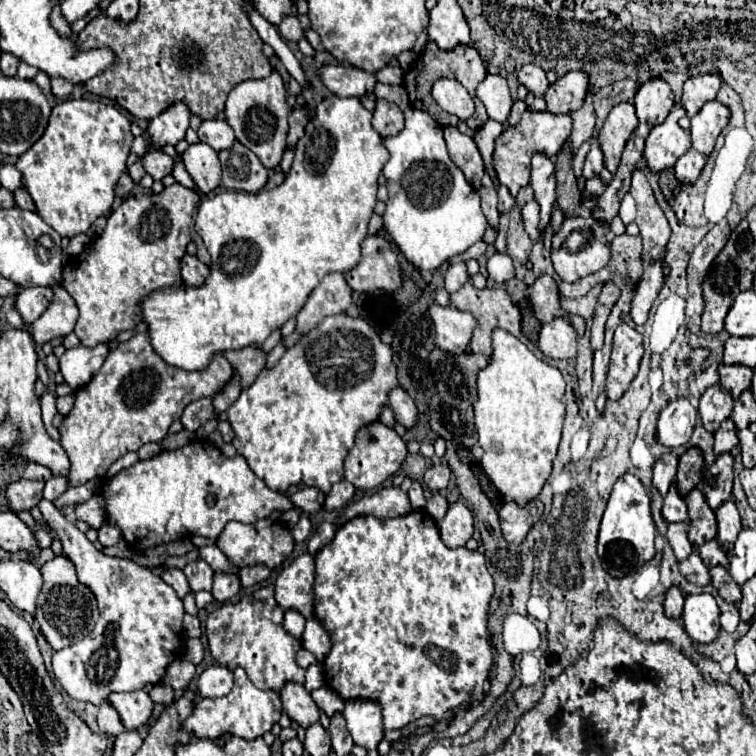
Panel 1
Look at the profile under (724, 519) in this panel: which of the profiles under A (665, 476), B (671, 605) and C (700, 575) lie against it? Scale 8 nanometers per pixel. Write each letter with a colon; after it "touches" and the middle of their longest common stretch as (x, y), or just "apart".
A: apart
B: apart
C: apart

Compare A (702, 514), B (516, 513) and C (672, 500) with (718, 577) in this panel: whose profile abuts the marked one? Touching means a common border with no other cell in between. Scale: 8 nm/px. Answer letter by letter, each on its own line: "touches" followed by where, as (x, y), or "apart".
A: apart
B: apart
C: apart

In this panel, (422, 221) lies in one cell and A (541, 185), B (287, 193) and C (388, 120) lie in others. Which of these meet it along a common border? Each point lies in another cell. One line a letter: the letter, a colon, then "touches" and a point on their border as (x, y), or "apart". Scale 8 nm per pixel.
A: apart
B: touches (388, 154)
C: touches (400, 130)

